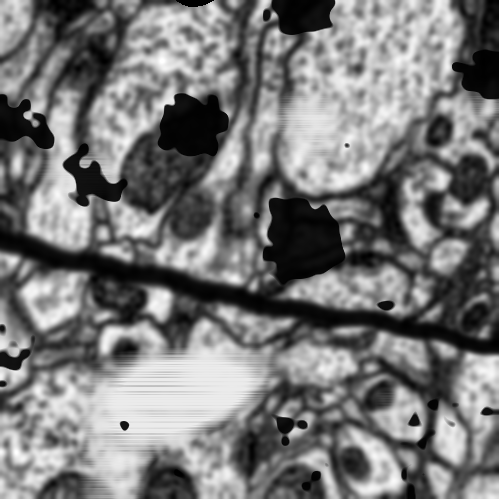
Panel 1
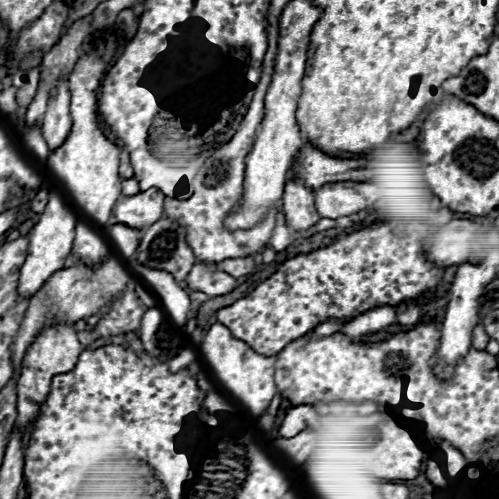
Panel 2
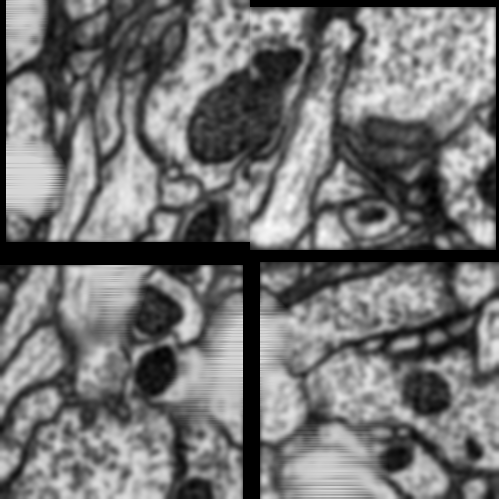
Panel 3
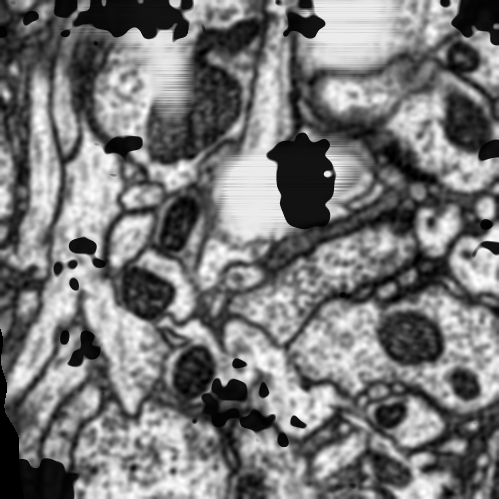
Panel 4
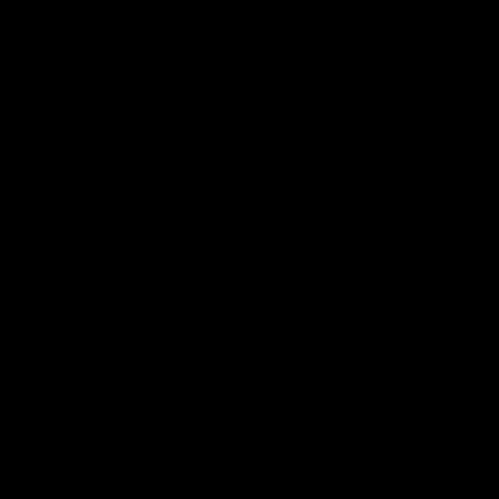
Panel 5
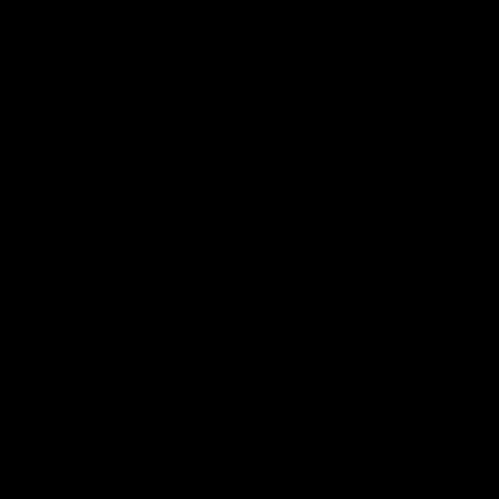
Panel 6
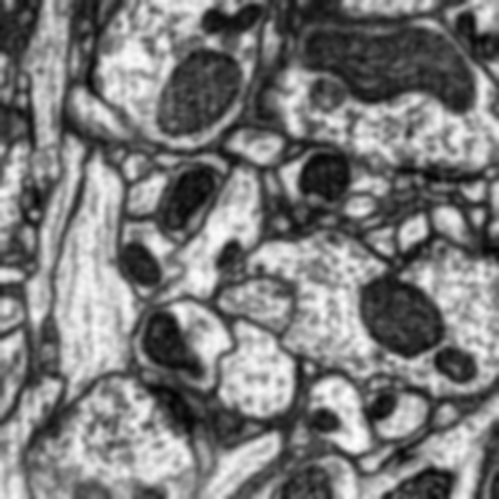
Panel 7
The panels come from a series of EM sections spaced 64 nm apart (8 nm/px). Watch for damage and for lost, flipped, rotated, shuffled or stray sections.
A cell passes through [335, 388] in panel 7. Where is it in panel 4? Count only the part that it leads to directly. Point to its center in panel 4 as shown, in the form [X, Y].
[410, 477]

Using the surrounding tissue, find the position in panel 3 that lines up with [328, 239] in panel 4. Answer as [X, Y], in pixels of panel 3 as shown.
[357, 279]

